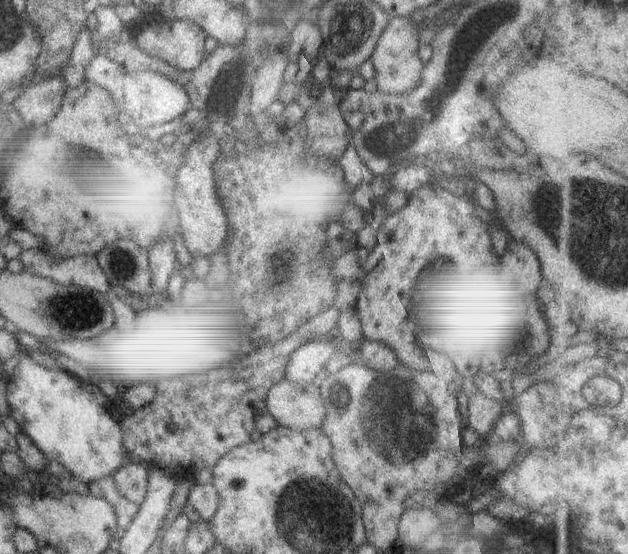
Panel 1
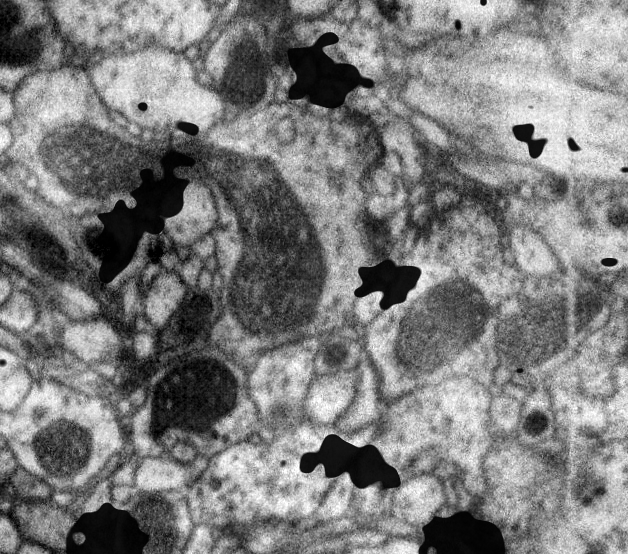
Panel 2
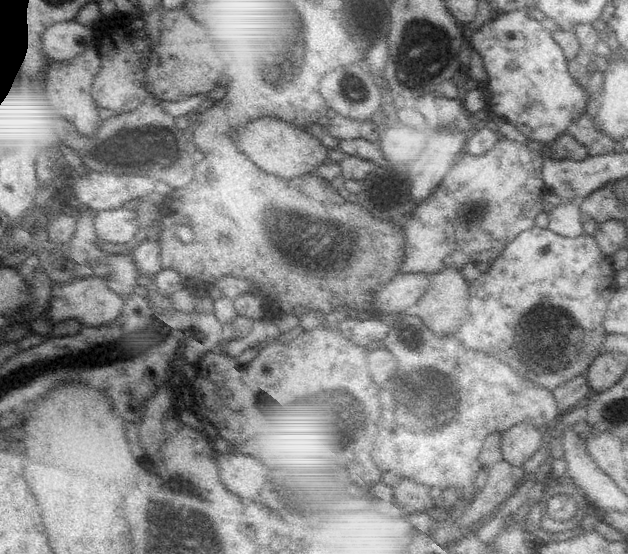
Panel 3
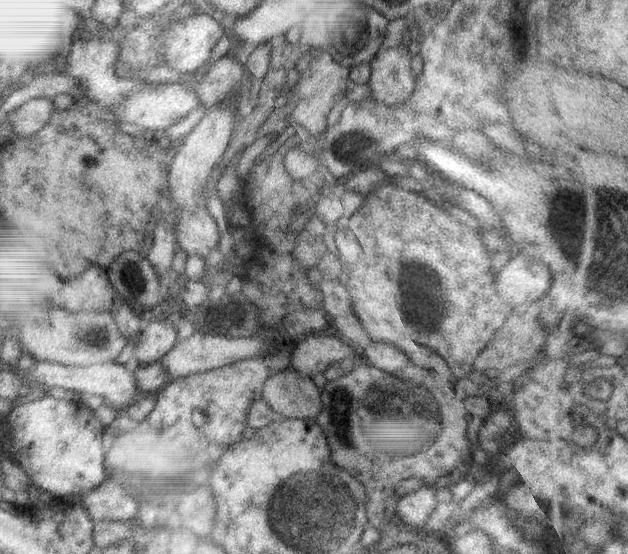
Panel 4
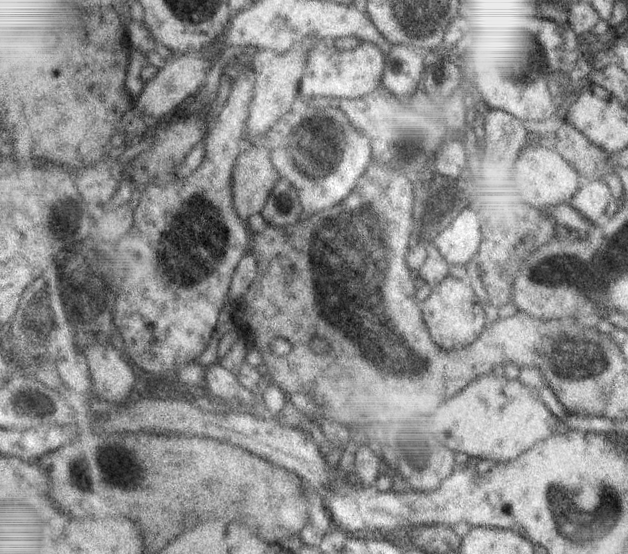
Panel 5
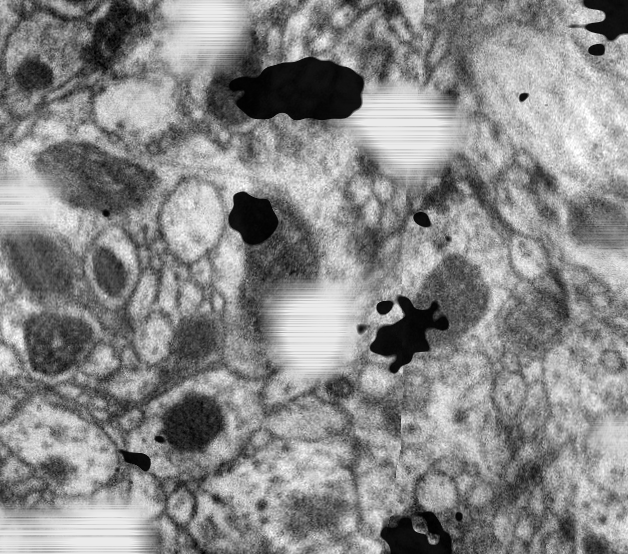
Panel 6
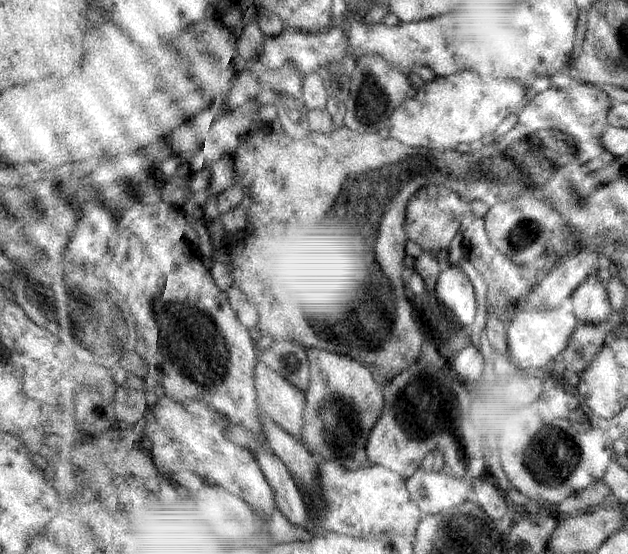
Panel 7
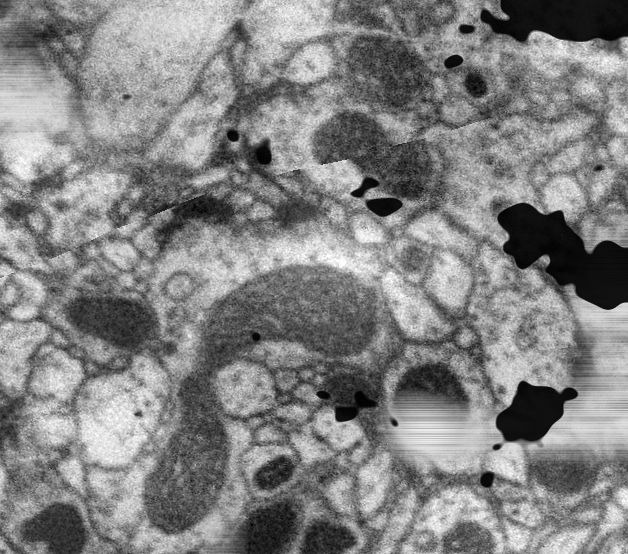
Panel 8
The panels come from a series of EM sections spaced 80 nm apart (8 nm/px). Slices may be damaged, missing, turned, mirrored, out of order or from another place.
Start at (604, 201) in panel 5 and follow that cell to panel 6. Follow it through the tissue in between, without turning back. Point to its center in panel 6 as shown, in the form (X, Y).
(5, 365)

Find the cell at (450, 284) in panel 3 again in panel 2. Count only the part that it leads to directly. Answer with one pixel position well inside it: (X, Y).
(329, 396)

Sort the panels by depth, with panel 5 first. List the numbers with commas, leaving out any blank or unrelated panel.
5, 7, 2, 8, 6, 3, 1, 4

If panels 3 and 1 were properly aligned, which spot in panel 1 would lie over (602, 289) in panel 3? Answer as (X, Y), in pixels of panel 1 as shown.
(255, 551)

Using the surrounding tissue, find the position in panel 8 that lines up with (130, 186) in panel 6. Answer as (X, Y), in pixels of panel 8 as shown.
(203, 442)

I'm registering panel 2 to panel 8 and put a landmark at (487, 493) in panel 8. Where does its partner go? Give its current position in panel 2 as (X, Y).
(116, 462)

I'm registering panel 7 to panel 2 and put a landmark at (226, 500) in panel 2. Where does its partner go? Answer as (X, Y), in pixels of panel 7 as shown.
(387, 525)

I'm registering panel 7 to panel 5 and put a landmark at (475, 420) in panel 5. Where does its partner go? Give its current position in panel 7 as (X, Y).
(434, 118)

